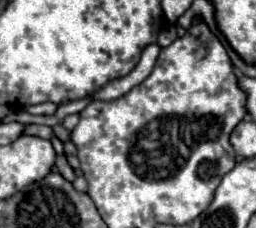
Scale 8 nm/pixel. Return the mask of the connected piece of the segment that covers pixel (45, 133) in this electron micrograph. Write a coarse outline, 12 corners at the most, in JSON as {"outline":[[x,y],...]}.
{"outline":[[30,125],[24,133],[52,139],[52,127],[48,125]]}

